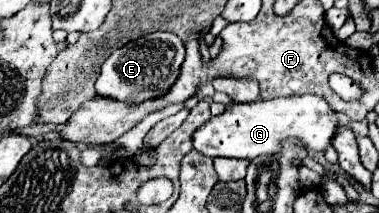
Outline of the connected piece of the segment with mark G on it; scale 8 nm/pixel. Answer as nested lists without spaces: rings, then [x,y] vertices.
[[[319,95],[281,97],[281,99],[259,99],[255,103],[233,103],[219,117],[203,123],[195,131],[193,147],[207,157],[235,157],[255,159],[259,155],[281,153],[283,141],[297,139],[309,153],[325,153],[339,129],[337,113]]]

